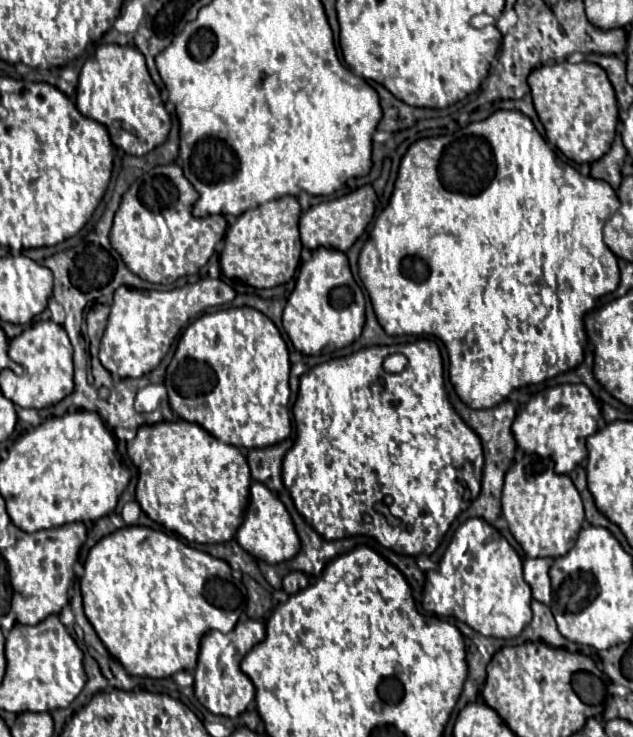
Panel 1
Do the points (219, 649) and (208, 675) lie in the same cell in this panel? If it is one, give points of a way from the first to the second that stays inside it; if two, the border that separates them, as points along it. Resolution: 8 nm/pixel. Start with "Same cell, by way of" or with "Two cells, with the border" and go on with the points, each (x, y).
Same cell, by way of (212, 662)

